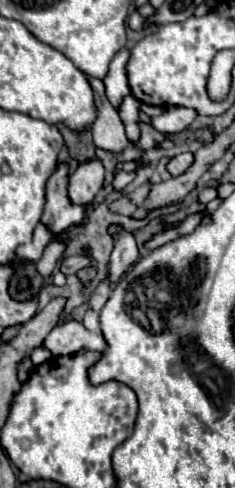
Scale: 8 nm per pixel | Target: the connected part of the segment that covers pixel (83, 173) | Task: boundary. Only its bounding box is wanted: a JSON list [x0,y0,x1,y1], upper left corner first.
[68,159,104,207]

